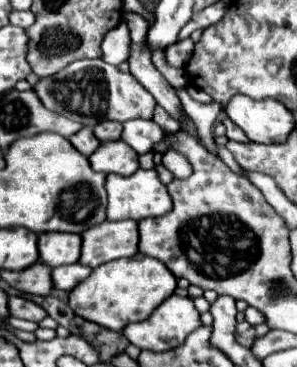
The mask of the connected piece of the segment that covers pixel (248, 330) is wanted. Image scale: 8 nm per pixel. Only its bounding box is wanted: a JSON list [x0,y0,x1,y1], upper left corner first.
[235,322,269,346]

